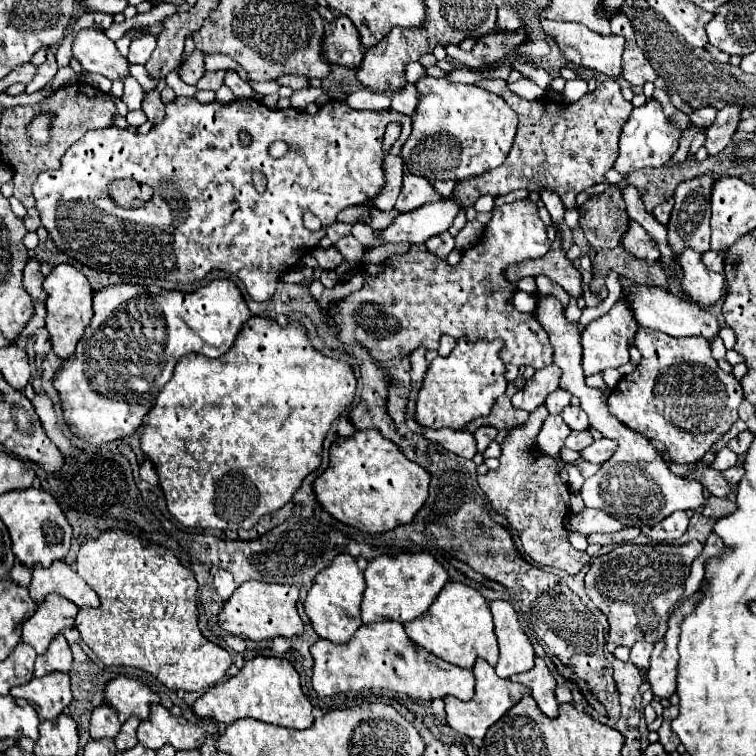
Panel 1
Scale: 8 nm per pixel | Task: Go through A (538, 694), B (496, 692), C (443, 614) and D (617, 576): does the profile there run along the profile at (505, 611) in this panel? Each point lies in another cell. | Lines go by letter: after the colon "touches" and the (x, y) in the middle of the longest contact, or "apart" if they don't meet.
A: touches (525, 671)
B: touches (498, 675)
C: touches (494, 632)
D: apart

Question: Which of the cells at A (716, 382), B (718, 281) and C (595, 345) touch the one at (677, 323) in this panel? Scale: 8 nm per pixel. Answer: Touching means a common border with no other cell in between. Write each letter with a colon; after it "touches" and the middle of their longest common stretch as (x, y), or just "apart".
A: touches (675, 336)
B: touches (694, 301)
C: touches (632, 312)

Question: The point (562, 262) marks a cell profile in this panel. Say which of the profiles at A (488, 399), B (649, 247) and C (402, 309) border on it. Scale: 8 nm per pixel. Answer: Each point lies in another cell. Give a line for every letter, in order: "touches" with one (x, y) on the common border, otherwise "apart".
A: apart
B: apart
C: touches (520, 261)

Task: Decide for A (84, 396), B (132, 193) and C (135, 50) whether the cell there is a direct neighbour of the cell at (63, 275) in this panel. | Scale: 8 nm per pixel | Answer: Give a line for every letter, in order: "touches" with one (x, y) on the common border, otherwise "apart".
A: touches (85, 328)
B: apart
C: apart

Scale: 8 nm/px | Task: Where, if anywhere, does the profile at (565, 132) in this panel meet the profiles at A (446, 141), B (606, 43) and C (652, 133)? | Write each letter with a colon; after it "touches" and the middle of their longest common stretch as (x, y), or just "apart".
A: touches (514, 135)
B: touches (609, 77)
C: touches (619, 137)

